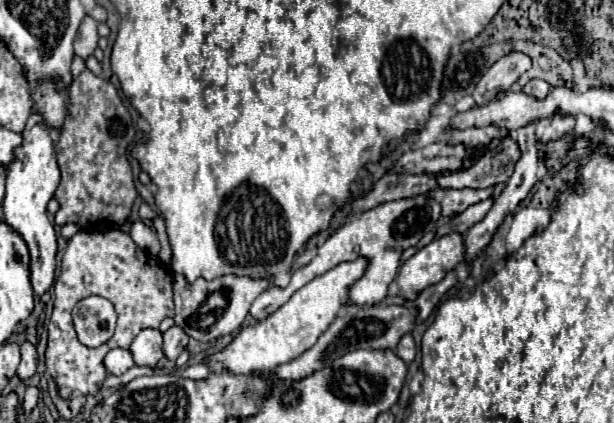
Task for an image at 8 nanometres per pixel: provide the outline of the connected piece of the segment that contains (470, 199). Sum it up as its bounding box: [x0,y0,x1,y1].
[430,188,492,218]

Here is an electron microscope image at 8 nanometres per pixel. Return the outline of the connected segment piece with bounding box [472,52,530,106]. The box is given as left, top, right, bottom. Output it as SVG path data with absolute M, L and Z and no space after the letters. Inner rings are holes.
M510 52L500 58L476 84L472 96L478 106L490 102L498 94L506 92L526 70L530 68L530 58L522 52Z

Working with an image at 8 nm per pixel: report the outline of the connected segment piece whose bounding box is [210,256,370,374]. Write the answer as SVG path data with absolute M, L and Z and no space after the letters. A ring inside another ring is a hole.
M360 256L352 262L342 262L336 268L328 270L326 274L314 278L304 288L296 290L292 298L278 308L272 316L266 320L242 328L240 334L218 354L210 358L210 368L216 372L230 370L236 374L248 374L254 370L270 370L278 364L290 362L304 354L308 348L316 344L316 340L330 328L330 324L336 320L338 312L350 304L350 286L360 280L368 268L370 260Z

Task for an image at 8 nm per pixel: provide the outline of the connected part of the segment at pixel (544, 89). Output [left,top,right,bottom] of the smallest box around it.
[522,80,551,100]

